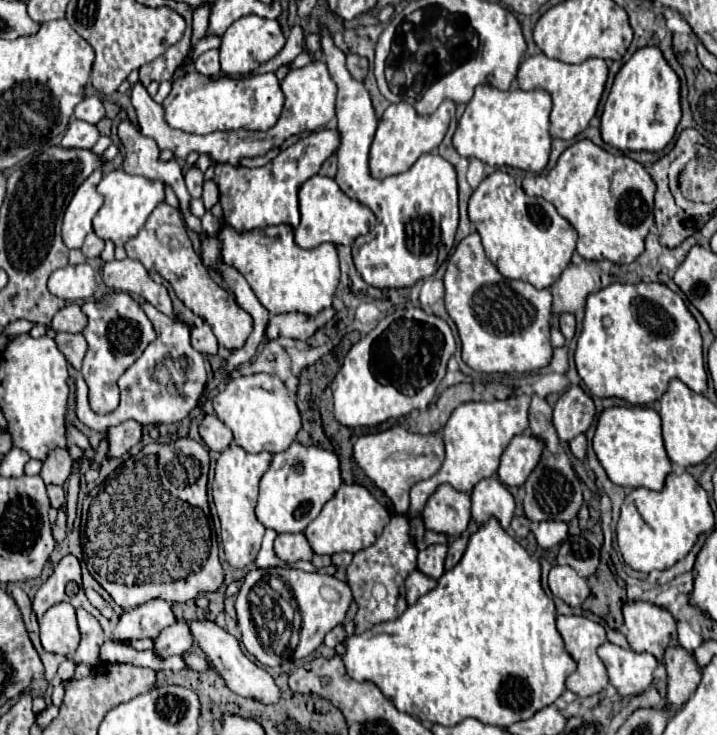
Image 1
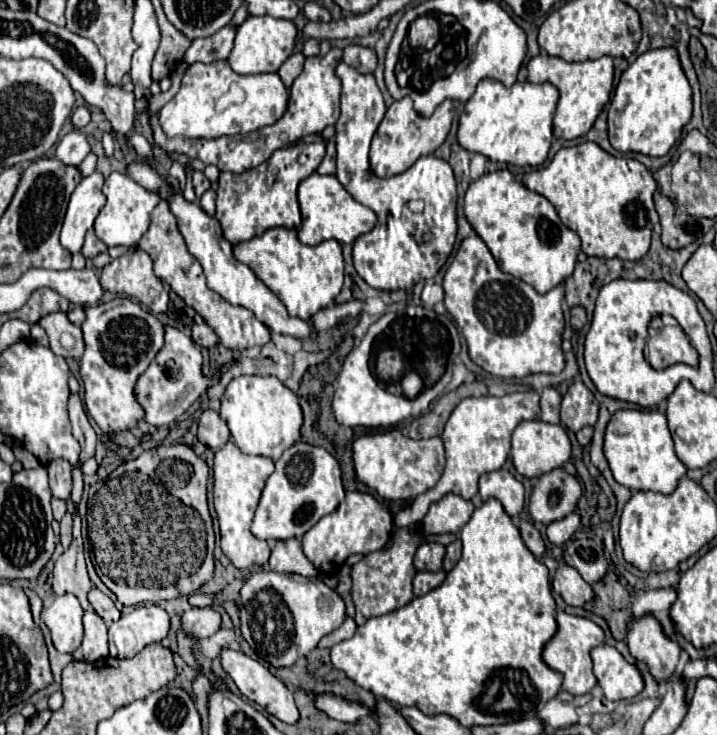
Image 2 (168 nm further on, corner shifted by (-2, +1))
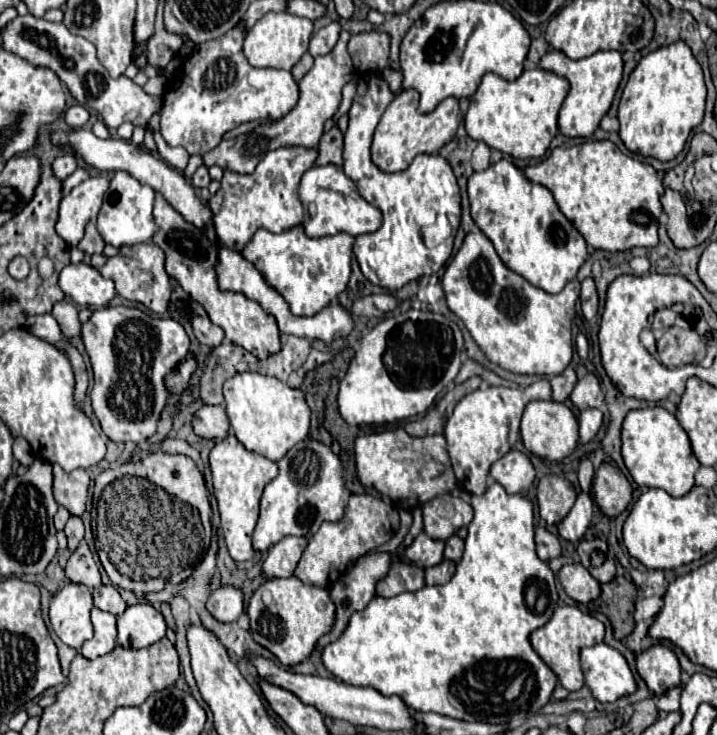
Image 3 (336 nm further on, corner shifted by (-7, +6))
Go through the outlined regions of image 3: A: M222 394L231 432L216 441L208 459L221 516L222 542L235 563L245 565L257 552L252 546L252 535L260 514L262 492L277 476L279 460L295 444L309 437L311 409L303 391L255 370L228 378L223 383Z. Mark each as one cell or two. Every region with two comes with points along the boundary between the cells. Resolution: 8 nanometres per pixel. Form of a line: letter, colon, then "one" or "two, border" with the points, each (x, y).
A: two, border (231, 431), (246, 449), (264, 455), (277, 463)

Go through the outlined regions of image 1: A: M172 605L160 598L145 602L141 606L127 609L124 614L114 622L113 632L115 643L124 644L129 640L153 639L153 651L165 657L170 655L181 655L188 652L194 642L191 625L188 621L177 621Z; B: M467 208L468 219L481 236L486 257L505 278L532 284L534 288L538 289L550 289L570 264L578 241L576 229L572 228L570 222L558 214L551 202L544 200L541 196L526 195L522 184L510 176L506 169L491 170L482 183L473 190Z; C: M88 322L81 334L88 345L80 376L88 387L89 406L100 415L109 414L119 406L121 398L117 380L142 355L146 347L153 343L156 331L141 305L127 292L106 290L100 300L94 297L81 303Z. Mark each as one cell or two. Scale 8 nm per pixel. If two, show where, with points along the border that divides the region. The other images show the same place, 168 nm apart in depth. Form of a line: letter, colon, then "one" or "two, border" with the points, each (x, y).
A: two, border (177, 621), (165, 627), (153, 639)
B: one
C: one

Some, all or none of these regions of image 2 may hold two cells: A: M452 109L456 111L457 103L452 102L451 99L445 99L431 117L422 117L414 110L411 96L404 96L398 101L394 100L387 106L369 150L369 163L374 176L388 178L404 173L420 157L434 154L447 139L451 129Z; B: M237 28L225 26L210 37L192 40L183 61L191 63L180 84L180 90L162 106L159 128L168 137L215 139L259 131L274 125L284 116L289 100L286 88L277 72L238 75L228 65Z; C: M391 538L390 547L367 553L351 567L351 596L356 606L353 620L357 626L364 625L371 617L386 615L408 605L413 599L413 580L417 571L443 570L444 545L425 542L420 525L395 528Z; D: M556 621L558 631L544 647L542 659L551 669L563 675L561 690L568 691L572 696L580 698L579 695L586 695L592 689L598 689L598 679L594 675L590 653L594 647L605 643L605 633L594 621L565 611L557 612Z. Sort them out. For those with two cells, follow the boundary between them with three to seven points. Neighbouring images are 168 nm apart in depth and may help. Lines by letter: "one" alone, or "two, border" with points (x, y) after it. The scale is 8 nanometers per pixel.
A: one
B: two, border (227, 60), (218, 59), (208, 63), (196, 61), (191, 64)
C: two, border (424, 541), (415, 550), (413, 557), (413, 565), (417, 570)
D: one

